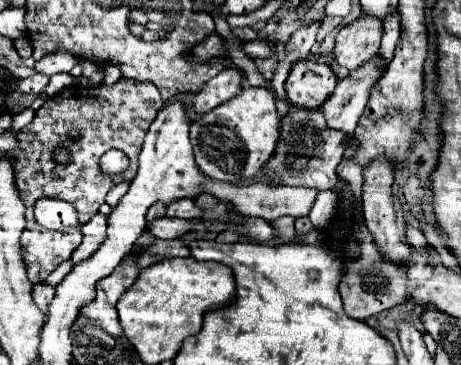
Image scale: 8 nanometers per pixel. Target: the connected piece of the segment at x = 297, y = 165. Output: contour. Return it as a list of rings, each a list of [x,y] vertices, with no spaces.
[[[293,104],[291,114],[281,118],[281,138],[277,142],[273,158],[267,162],[263,172],[267,176],[279,176],[287,186],[307,186],[315,190],[333,190],[337,184],[335,168],[343,160],[345,148],[351,144],[351,136],[325,126],[321,110],[305,112]]]

